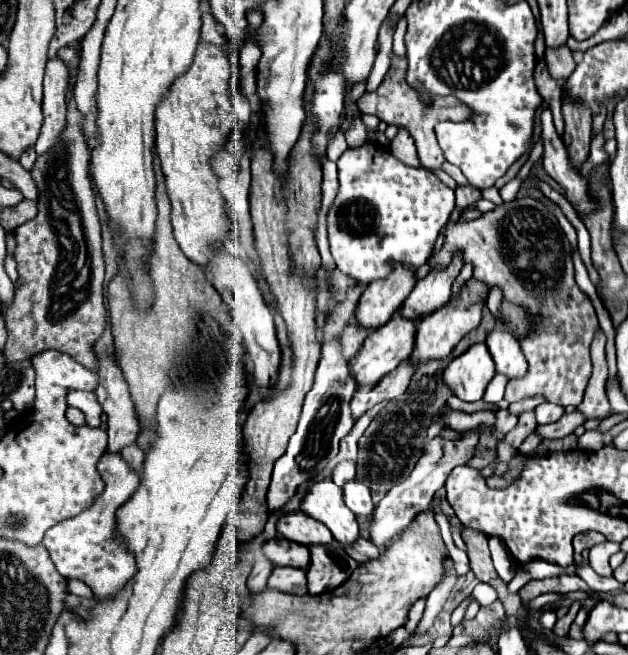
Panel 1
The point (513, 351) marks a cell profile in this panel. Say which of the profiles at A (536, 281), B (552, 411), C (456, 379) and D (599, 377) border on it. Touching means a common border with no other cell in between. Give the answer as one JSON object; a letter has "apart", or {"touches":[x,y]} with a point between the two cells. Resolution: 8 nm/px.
{"A":{"touches":[524,357]},"B":"apart","C":{"touches":[491,356]},"D":"apart"}

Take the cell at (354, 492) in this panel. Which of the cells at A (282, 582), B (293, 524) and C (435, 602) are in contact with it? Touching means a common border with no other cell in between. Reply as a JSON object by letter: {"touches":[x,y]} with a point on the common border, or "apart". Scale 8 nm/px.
{"A":"apart","B":"apart","C":"apart"}

